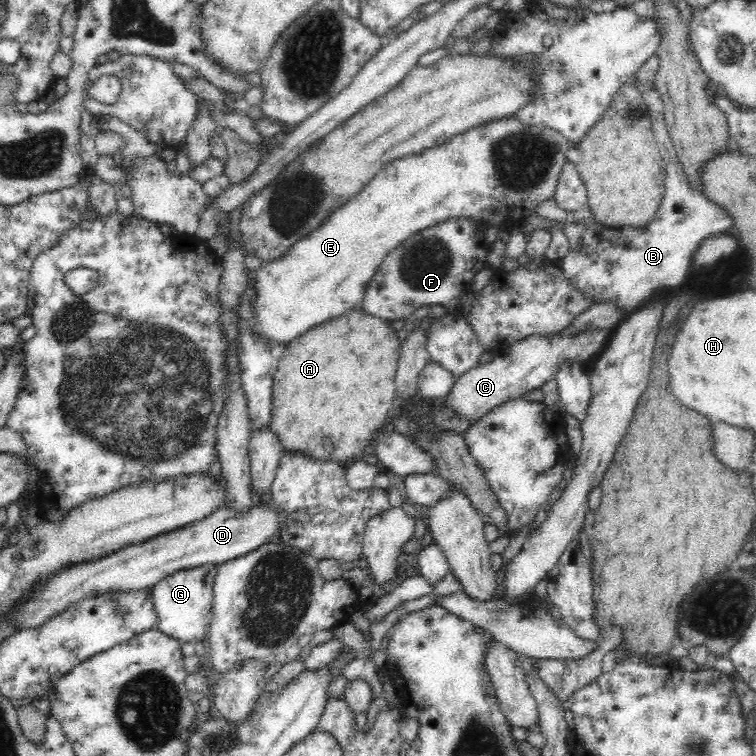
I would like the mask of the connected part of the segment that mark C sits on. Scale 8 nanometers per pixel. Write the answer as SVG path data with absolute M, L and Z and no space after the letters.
M590 327L579 333L570 333L569 335L562 335L562 331L550 333L549 335L542 335L540 333L531 334L515 342L505 351L495 353L492 361L489 363L478 364L478 366L468 369L464 374L455 378L452 390L450 390L449 394L444 398L446 402L443 403L442 408L449 408L455 416L460 416L474 424L484 416L487 416L494 408L497 408L497 406L524 396L532 390L540 389L542 384L554 379L556 370L560 368L560 364L564 364L564 362L568 364L570 364L570 362L586 362L593 354L596 354L596 352L599 352L603 348L606 338L608 338L609 333L612 331L611 329L596 329Z

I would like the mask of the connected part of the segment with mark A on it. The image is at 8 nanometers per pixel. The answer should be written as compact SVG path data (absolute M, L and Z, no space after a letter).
M352 309L346 311L343 315L323 322L318 326L308 329L302 336L295 338L292 342L287 343L287 350L284 351L272 384L272 419L269 428L278 436L281 447L286 453L302 453L310 455L315 460L328 462L332 460L337 464L348 461L350 458L358 456L358 454L367 454L370 451L371 441L378 429L390 419L393 410L397 409L395 372L397 371L398 358L400 356L400 344L403 335L396 329L392 328L389 321L372 316L364 309Z

